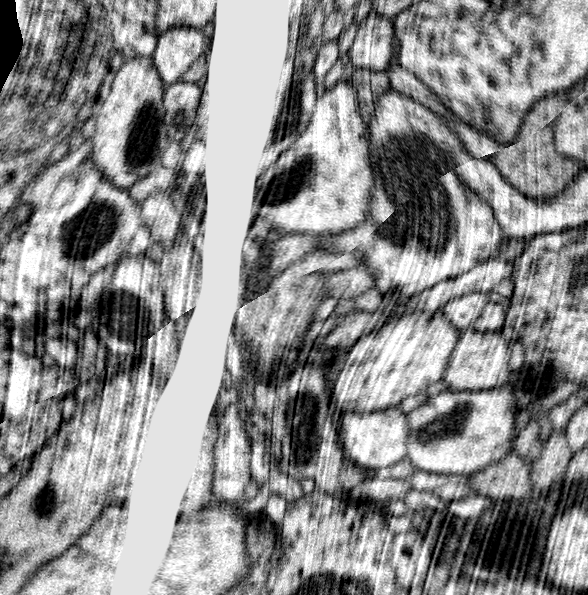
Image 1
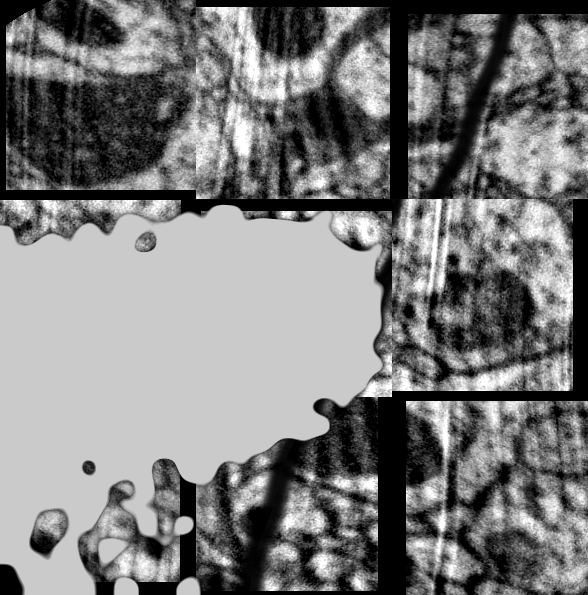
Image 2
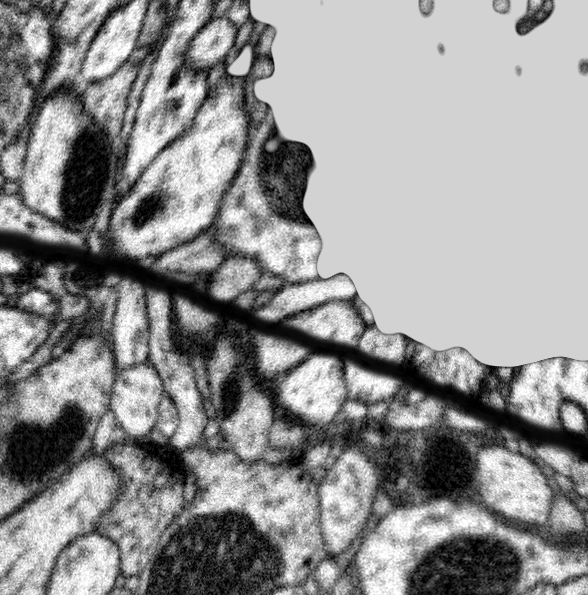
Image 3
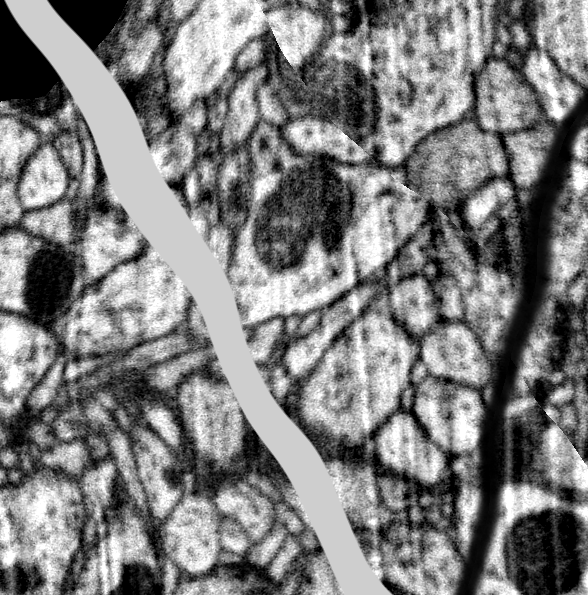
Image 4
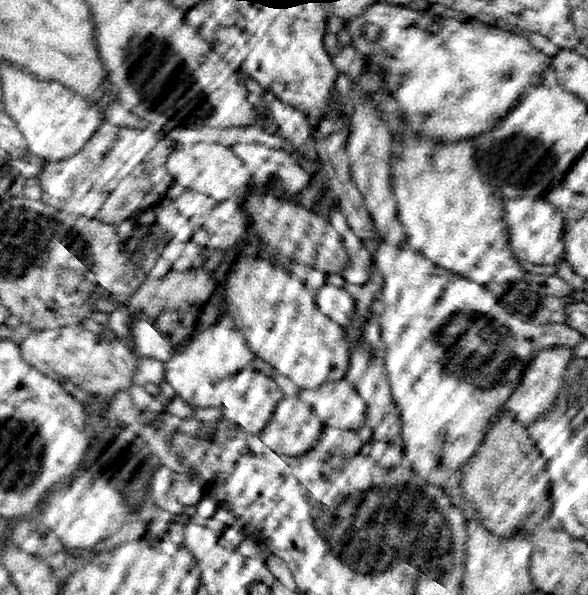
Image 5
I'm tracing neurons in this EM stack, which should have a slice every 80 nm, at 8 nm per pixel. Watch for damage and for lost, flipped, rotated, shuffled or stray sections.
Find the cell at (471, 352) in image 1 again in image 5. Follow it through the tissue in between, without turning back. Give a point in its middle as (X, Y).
(291, 428)

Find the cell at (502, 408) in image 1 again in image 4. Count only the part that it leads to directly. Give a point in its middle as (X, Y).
(453, 417)

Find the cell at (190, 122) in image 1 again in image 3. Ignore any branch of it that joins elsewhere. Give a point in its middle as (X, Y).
(108, 99)

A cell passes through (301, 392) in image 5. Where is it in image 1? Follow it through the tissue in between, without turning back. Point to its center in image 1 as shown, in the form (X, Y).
(462, 311)

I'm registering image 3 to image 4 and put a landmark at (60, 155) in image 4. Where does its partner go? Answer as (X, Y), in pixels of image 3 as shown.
(144, 11)

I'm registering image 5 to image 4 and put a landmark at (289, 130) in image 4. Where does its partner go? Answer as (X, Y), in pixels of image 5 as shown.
(561, 366)

